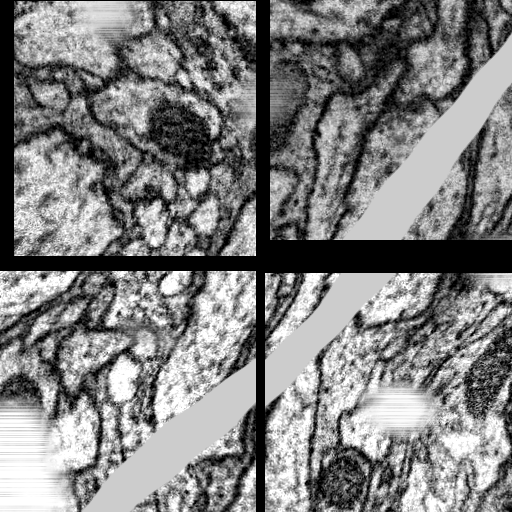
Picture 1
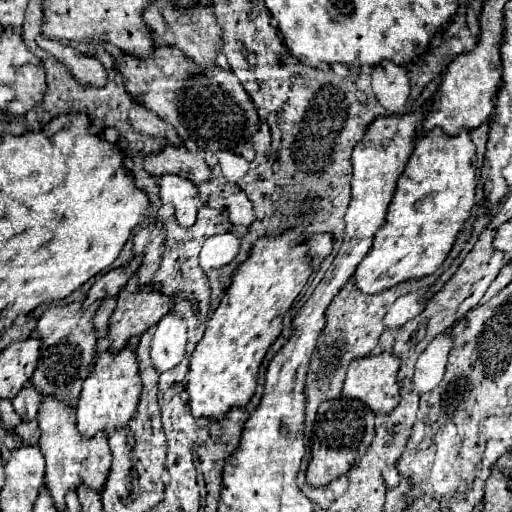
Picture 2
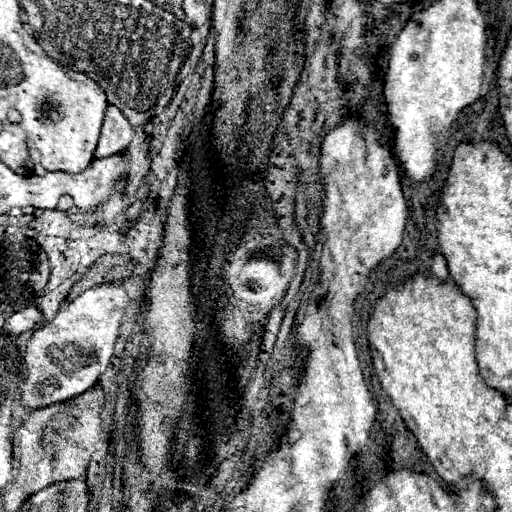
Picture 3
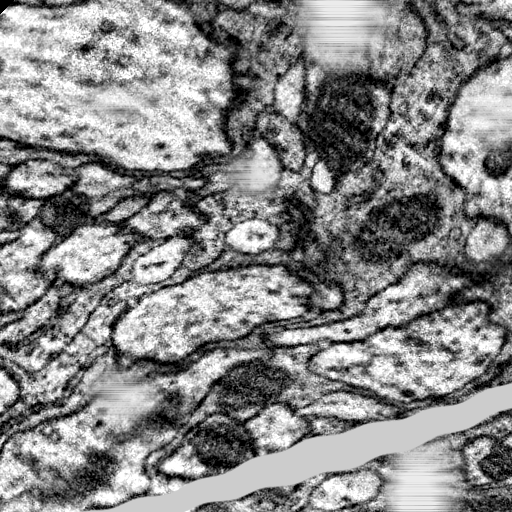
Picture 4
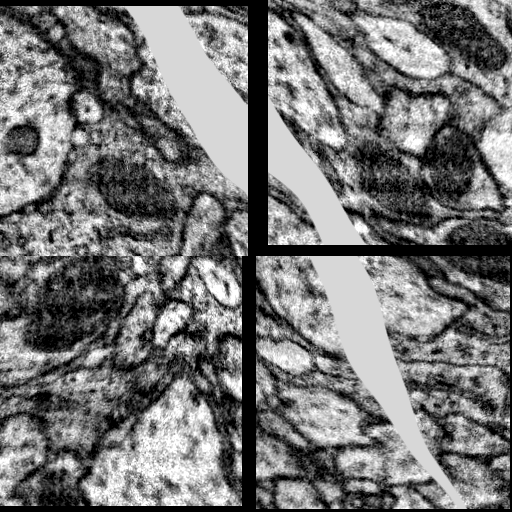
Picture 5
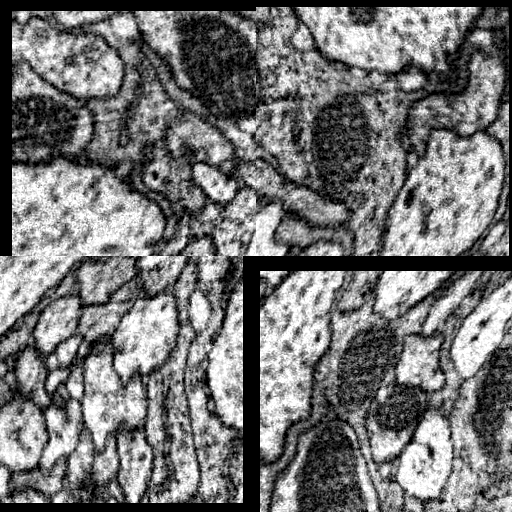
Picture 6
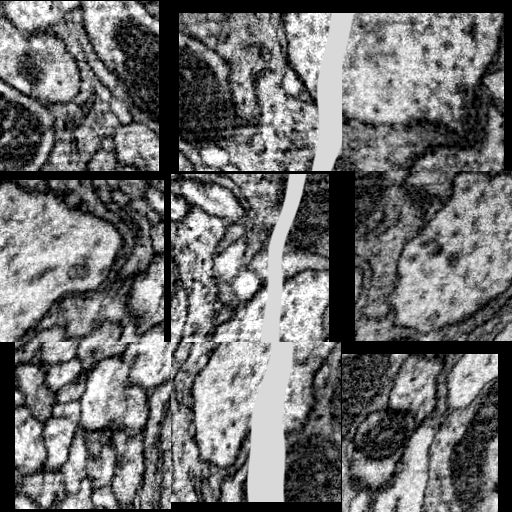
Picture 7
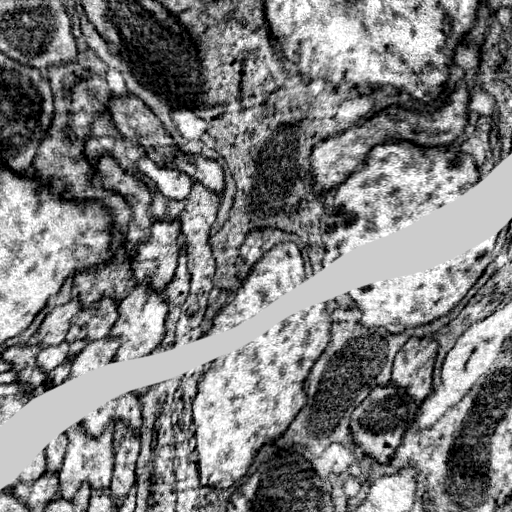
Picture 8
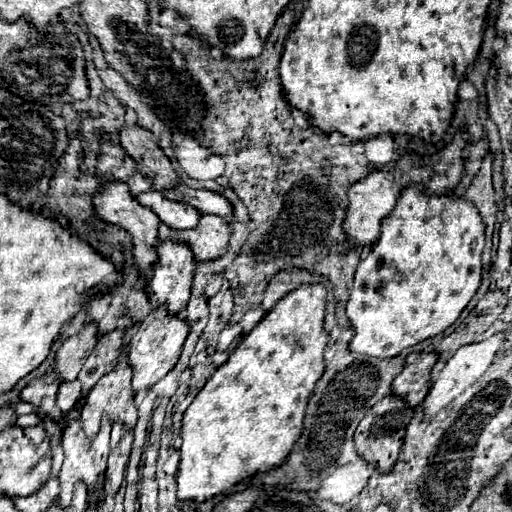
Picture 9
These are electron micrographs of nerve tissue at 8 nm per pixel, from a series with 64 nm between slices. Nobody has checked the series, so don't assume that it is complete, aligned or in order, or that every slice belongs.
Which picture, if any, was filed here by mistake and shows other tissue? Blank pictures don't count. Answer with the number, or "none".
3

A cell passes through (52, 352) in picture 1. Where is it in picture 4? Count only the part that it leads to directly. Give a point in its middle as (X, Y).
(125, 209)

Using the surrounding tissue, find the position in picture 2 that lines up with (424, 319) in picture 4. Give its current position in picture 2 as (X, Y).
(400, 188)

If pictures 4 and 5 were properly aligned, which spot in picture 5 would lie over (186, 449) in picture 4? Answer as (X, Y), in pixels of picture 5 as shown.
(473, 205)

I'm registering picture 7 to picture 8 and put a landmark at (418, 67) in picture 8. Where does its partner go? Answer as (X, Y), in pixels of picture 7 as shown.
(452, 106)

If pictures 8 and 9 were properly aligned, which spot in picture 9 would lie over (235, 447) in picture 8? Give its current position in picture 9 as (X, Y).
(217, 459)

